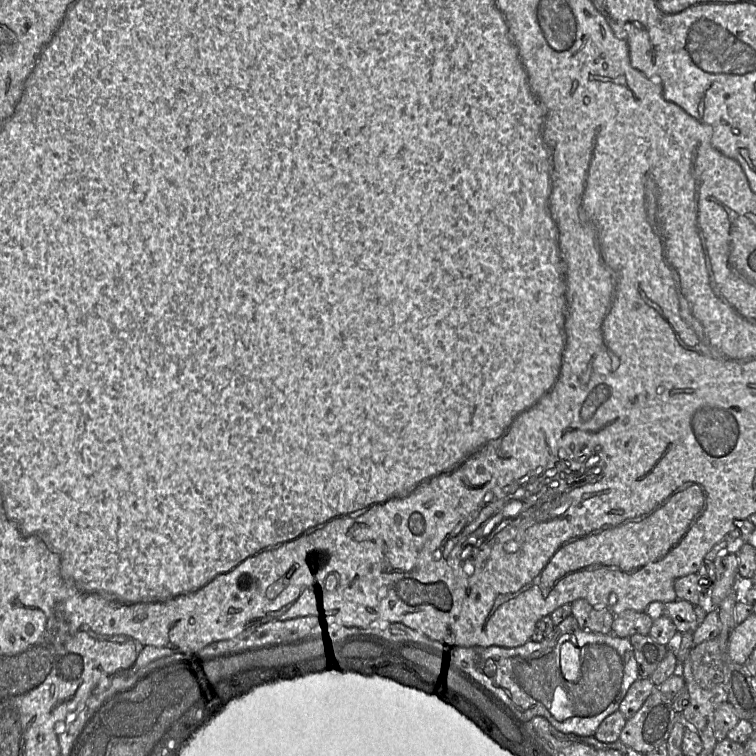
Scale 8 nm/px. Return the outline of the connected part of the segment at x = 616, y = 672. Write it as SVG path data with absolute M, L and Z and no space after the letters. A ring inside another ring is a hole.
M571 614L554 626L553 631L544 640L529 640L514 648L448 646L399 623L391 623L391 628L382 635L393 641L416 641L437 650L441 656L494 692L524 723L535 716L542 716L557 730L581 736L594 736L601 722L619 710L630 686L640 678L630 639L620 638L613 633L585 631L579 627Z

